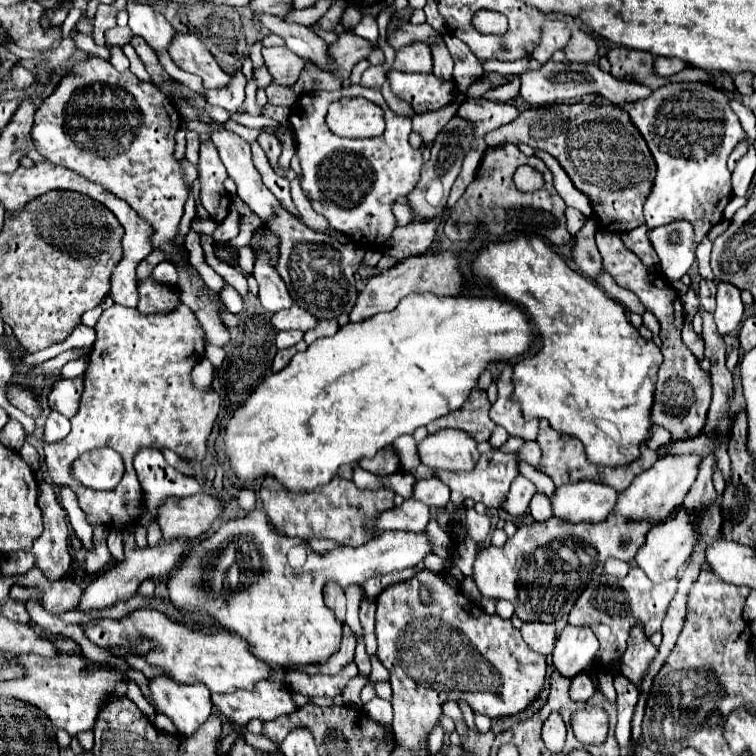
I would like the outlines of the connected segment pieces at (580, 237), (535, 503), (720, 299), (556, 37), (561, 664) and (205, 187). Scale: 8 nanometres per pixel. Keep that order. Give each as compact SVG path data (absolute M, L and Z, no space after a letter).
M591 220L585 222L585 226L581 228L581 232L575 236L575 248L573 248L573 260L577 262L579 270L585 272L587 276L591 276L593 280L597 280L603 274L603 262L601 262L601 254L597 250L595 244L595 224Z
M535 492L531 504L529 504L529 512L535 520L547 520L551 518L551 506L549 506L549 498L543 492Z
M719 282L717 284L717 310L715 310L715 322L721 336L727 336L733 332L743 318L743 302L739 288Z
M548 20L541 31L541 44L535 48L533 58L545 64L553 52L565 47L570 38L570 30L562 20Z
M565 626L553 650L553 664L565 676L573 678L587 668L593 668L599 640L587 626Z
M203 140L199 148L199 178L201 178L201 204L211 214L211 218L223 222L229 210L229 194L223 188L227 172L211 140Z

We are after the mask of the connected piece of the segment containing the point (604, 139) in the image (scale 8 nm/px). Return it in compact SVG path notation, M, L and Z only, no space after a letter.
M553 104L523 110L517 120L497 128L485 136L487 146L503 146L505 142L525 142L535 150L547 150L559 160L573 184L585 192L593 204L593 212L601 220L599 230L629 232L643 226L643 204L655 180L655 158L647 142L639 136L627 112L613 104Z

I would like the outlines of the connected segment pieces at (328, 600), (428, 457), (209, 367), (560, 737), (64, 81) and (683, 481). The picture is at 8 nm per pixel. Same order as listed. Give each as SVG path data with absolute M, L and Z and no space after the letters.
M327 584L325 586L325 604L335 610L335 616L339 620L345 618L345 594L339 584Z
M443 428L443 432L429 434L419 446L421 462L429 468L463 472L473 470L479 460L477 442L467 436L467 432L459 432L457 428Z
M201 358L201 360L197 362L195 370L193 370L193 380L195 380L195 384L197 384L197 386L201 386L201 388L211 386L213 372L215 372L213 364L209 364L209 360L207 360L207 358Z
M551 714L543 724L543 742L553 752L559 752L565 744L565 722L559 714Z
M89 54L75 62L71 70L61 76L53 94L41 102L35 112L31 136L37 152L49 162L61 164L113 192L153 228L153 250L161 250L171 264L175 264L179 274L177 290L183 304L197 314L207 334L205 344L225 346L231 338L221 318L225 304L219 292L211 290L207 284L199 286L193 282L189 254L183 244L175 240L183 218L183 206L189 198L181 160L175 158L175 132L179 124L181 116L177 108L155 84L139 80L131 70L119 72L109 60Z
M683 454L683 456L665 456L659 458L649 470L641 472L627 490L617 494L615 510L619 516L627 516L627 520L665 520L679 504L683 504L699 468L701 456Z

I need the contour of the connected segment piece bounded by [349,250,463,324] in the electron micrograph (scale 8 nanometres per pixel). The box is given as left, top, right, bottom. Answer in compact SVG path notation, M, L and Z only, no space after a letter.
M437 250L433 254L427 256L413 256L407 260L401 260L397 266L393 266L391 270L373 276L365 290L357 296L357 302L349 314L349 322L359 322L365 320L369 316L375 316L379 312L387 312L393 310L397 306L397 302L409 294L437 294L437 296L455 296L459 292L463 284L463 276L457 268L457 254L449 252L449 250Z

